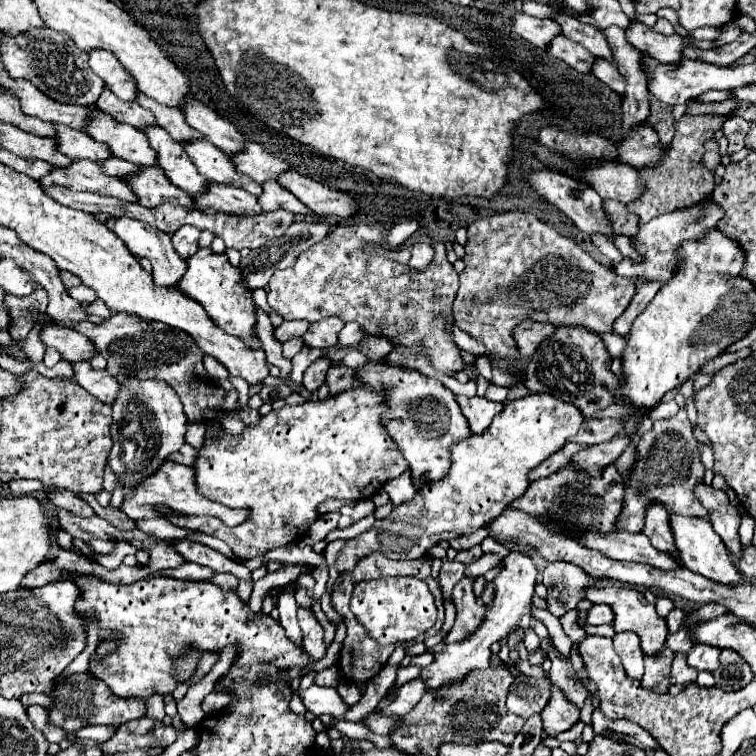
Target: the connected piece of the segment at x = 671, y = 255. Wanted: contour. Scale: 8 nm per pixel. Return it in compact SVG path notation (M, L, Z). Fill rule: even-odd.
M713 198L709 200L701 200L693 206L687 206L687 208L677 208L675 212L669 212L669 214L663 214L663 216L657 216L653 218L651 222L643 224L639 228L639 234L635 238L639 238L639 248L633 246L641 256L643 256L643 262L631 262L629 258L623 258L623 262L619 262L613 272L619 274L619 276L625 276L625 278L631 278L631 276L647 276L649 280L657 280L661 284L665 284L669 278L675 276L677 268L679 268L679 258L675 256L675 252L679 250L679 246L685 242L685 240L701 240L711 228L715 228L715 224L723 218L723 208L719 204L715 204Z

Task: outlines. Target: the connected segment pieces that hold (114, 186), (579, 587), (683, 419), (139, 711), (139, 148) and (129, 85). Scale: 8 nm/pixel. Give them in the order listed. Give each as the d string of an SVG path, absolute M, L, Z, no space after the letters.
M73 162L67 170L53 168L47 178L41 180L43 186L65 186L69 190L77 192L95 192L103 196L115 196L127 202L135 200L133 188L121 180L121 178L111 178L105 172L101 172L101 166L95 162Z
M551 562L545 566L543 576L551 576L551 582L545 582L547 586L547 610L561 618L565 612L573 610L577 602L585 598L587 588L599 588L601 584L593 580L589 574L585 574L579 566L569 562Z
M679 410L671 418L655 420L655 426L639 438L637 460L629 474L623 474L625 502L623 510L615 520L615 528L627 530L631 534L641 532L645 526L645 512L651 504L661 504L669 514L707 518L707 510L697 500L693 488L703 480L705 466L701 464L699 442L693 436L691 422L685 410Z
M89 672L85 676L73 674L73 678L55 678L53 694L49 694L53 700L53 706L47 710L49 724L55 724L63 728L65 732L77 732L89 724L103 724L103 726L121 726L129 720L143 718L145 716L145 702L139 702L139 698L113 698L107 684Z
M105 112L103 118L99 118L99 122L95 122L95 126L85 132L93 134L95 140L111 146L111 152L117 158L123 158L135 166L157 166L157 156L155 150L149 146L147 136L133 126L115 122Z
M95 50L89 54L89 66L99 78L103 78L103 82L107 82L107 88L111 88L117 98L127 102L133 102L137 98L139 94L137 82L121 66L115 54L107 54L105 50Z

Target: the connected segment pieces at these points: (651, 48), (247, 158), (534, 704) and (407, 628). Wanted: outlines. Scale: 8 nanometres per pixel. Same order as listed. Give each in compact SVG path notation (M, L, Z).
M633 20L629 30L627 30L627 42L633 48L637 48L639 52L645 52L645 54L653 56L661 64L679 66L681 60L683 60L685 42L679 34L665 36L665 34L653 32L645 24L639 24L637 20Z
M253 142L247 144L245 152L231 156L231 160L241 174L253 178L257 184L265 184L267 180L277 180L281 174L291 170L287 162L283 162L275 154L265 152L259 144Z
M519 674L515 682L511 684L509 696L507 696L507 708L513 714L519 714L521 718L529 718L533 714L539 714L551 698L551 682L547 678L531 678Z
M413 576L381 578L357 582L353 588L350 609L379 644L409 642L425 634L437 620L437 608L427 584Z

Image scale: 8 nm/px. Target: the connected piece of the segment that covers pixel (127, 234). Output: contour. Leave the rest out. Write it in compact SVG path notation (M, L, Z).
M115 218L107 222L107 226L123 238L125 246L135 256L145 256L153 264L153 282L155 286L163 288L179 288L179 280L187 272L187 262L183 262L173 246L171 236L147 226L139 220L129 218Z

